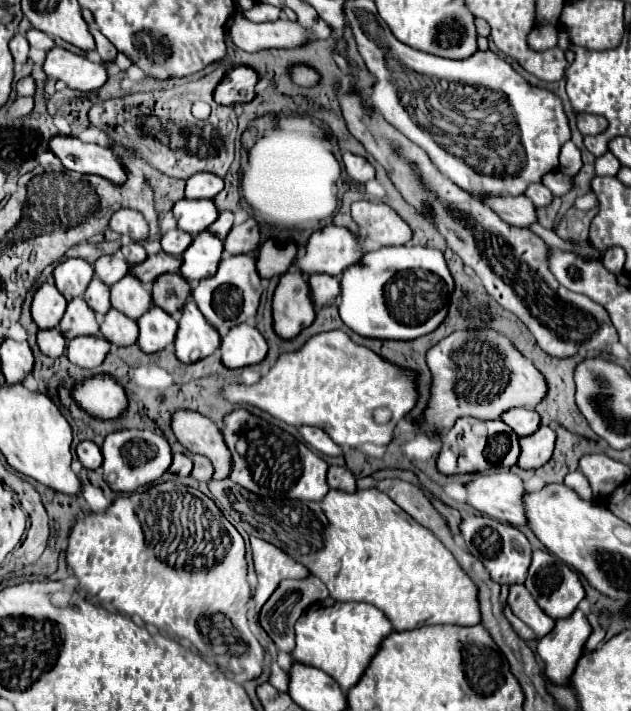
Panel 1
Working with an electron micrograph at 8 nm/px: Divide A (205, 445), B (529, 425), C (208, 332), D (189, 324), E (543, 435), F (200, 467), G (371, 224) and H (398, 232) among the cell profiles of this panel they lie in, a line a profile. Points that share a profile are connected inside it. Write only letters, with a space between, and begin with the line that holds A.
A
B
C D
E
F
G H

